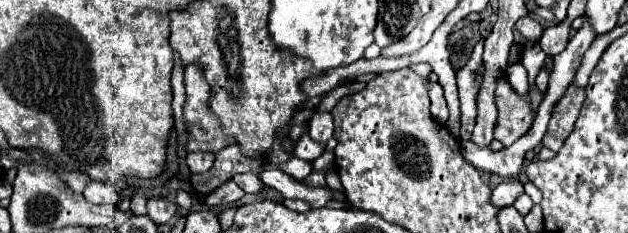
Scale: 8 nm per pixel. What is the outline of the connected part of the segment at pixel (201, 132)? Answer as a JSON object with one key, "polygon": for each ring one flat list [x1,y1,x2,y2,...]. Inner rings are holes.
{"polygon":[[197,64,185,68,185,86,187,86,187,100,183,112,185,120,189,122,189,138,185,142,187,152,197,150,219,152,221,148,229,146,231,140,223,136,219,120,215,120,215,116,211,116,209,108,205,106,211,92]]}

